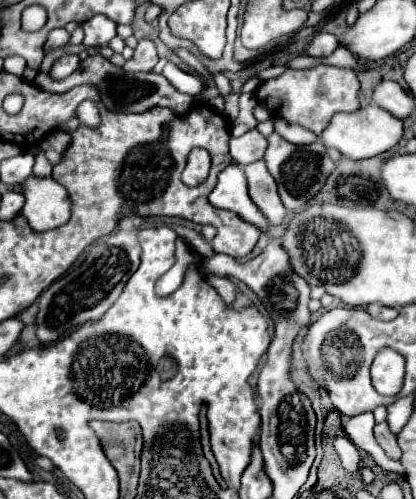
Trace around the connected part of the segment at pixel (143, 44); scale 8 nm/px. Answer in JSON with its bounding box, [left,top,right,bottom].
[122,39,158,73]

